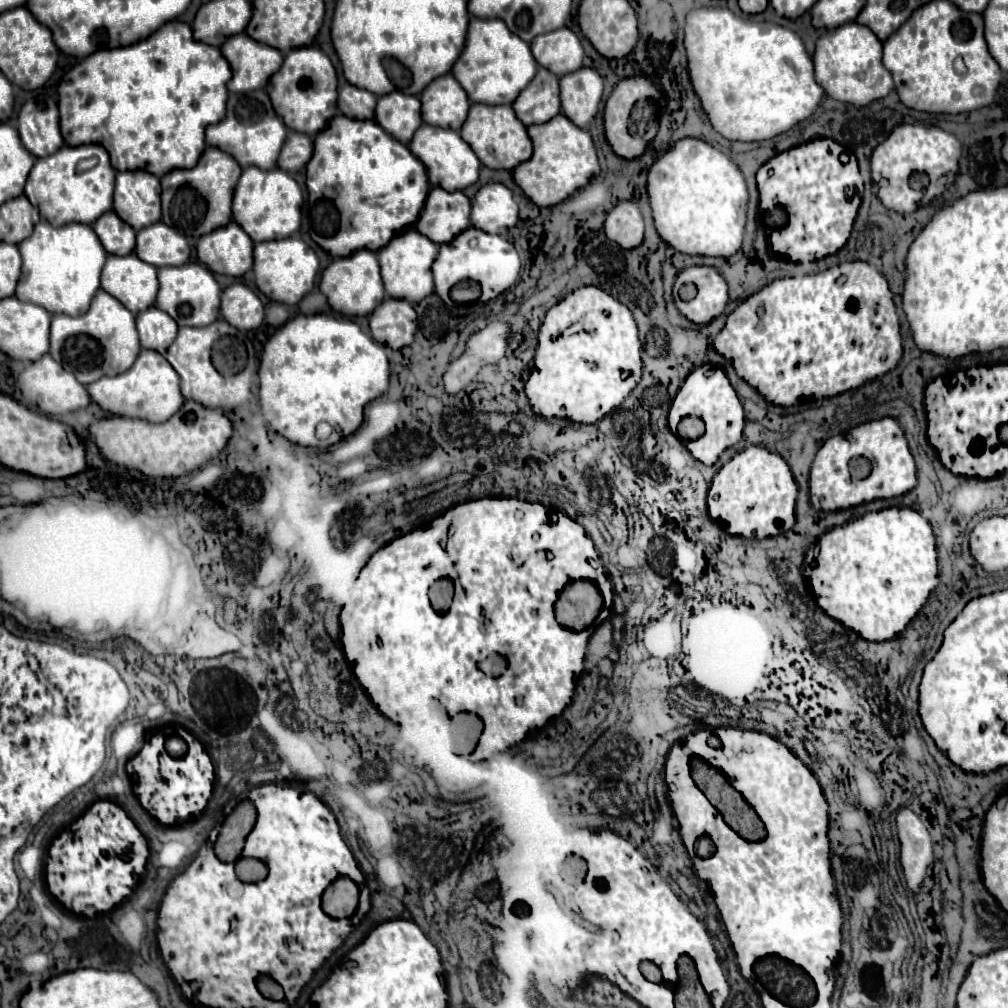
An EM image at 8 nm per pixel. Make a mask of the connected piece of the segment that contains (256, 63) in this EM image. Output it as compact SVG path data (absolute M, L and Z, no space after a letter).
M248 34L228 38L220 50L232 66L232 80L228 82L230 92L252 92L264 88L268 78L280 70L284 62L278 50L248 38Z

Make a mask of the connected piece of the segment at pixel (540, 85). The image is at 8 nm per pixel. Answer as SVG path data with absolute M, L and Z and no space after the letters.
M540 66L536 78L520 92L512 106L524 126L544 124L552 120L556 114L560 114L558 76Z

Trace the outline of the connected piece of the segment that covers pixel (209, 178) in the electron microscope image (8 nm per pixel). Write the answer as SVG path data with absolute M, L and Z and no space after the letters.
M208 146L194 168L172 170L160 178L164 206L162 222L190 240L198 240L200 236L210 234L220 226L226 226L232 220L232 196L240 172L242 168L230 154Z

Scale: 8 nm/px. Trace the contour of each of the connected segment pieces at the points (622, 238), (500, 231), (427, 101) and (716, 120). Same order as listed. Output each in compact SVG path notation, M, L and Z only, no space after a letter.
M620 202L604 222L606 236L622 248L636 248L644 238L644 220L634 202Z
M486 184L472 202L470 222L488 234L506 236L518 222L518 204L504 184Z
M444 74L432 80L420 94L420 102L426 124L450 130L460 130L470 110L466 90L452 74Z
M726 6L696 8L686 16L686 56L692 86L702 100L702 108L708 114L714 130L728 140L760 142L774 138L794 124L806 120L820 104L824 90L812 78L812 58L808 56L800 36L790 28L772 22L752 22L736 16Z

